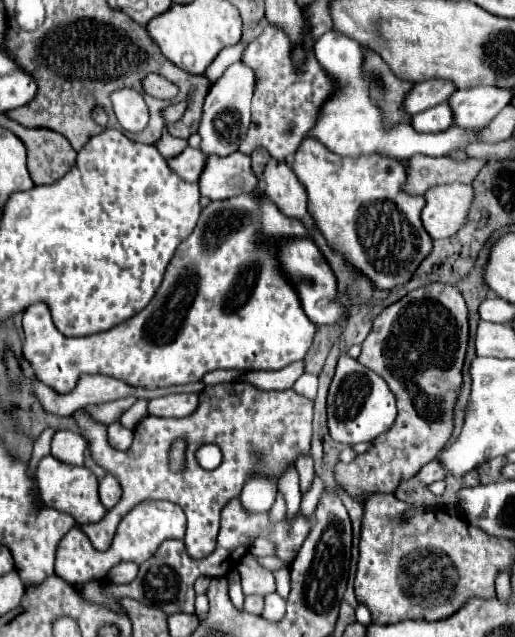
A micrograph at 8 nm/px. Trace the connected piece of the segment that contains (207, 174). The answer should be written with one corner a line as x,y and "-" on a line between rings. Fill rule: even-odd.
234,152
230,156
208,156
198,180
200,194
210,200
226,200
230,196
252,192
258,178
252,174
250,156

